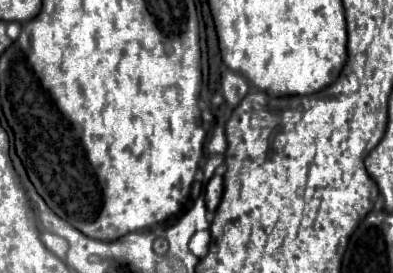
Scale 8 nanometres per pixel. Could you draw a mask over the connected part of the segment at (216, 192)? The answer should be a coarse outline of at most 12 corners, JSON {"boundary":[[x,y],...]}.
{"boundary":[[220,175],[206,185],[206,209],[210,215],[216,211],[222,199]]}

